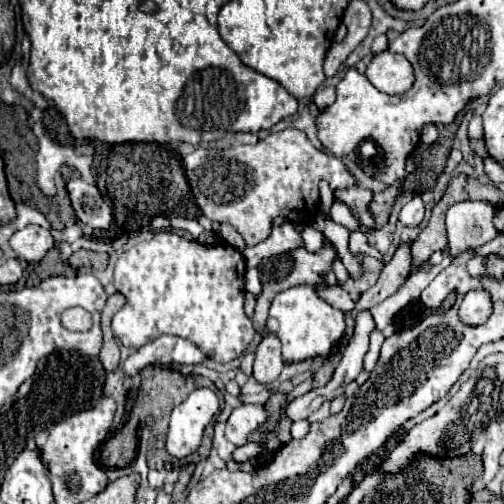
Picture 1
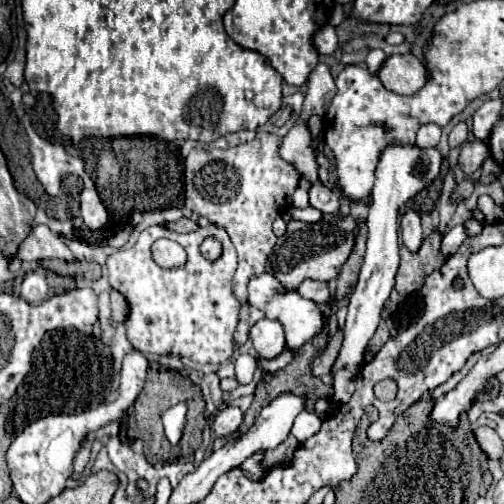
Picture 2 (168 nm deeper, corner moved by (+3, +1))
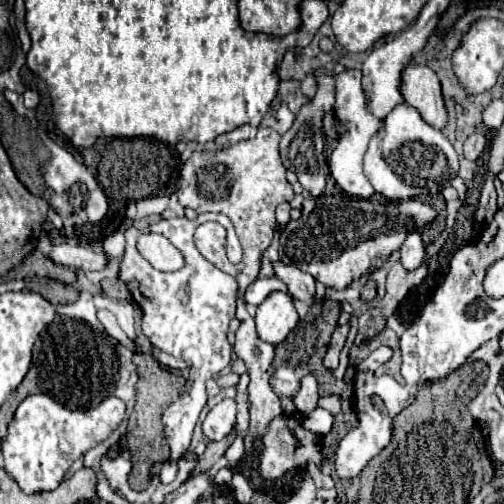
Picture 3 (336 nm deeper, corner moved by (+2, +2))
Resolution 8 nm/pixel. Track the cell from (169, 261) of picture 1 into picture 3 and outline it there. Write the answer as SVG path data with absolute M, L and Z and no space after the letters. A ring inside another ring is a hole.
M201 213L197 219L187 217L173 217L173 219L161 219L147 229L127 229L125 239L125 255L119 263L119 279L127 283L133 299L143 309L143 333L149 337L153 347L161 349L163 353L173 355L175 359L183 359L189 369L189 381L185 385L185 393L179 397L179 401L171 403L163 413L163 425L165 425L165 439L171 447L171 457L161 469L161 481L171 483L177 475L177 461L183 457L191 443L193 427L199 419L201 409L207 403L205 393L205 381L217 373L221 373L231 363L231 345L227 341L227 329L231 319L235 317L235 299L237 299L237 279L217 269L213 263L209 263L193 243L195 229L205 221L217 221L227 229L227 255L229 259L241 259L241 245L235 235L233 223L229 217L221 213ZM141 233L161 233L165 235L185 257L185 265L179 271L163 273L155 271L147 259L143 259L135 247L135 241Z

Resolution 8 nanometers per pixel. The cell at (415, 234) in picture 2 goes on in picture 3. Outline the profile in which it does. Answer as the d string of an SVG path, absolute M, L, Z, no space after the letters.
M409 233L405 243L401 245L399 253L401 253L401 257L399 257L401 265L407 271L415 271L423 263L423 257L425 257L425 247L423 247L421 235L419 233Z

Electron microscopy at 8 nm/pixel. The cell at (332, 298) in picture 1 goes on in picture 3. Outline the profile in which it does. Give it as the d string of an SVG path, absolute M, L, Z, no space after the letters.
M283 261L273 263L273 273L287 285L295 299L311 301L315 297L315 279L309 273L297 269L295 265L285 265Z

